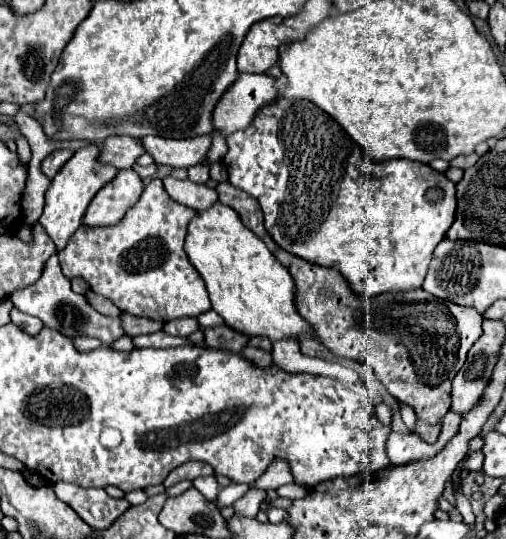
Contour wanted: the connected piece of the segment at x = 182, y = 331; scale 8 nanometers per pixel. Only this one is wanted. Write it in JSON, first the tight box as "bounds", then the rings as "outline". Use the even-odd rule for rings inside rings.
{"bounds":[162,317,200,337],"outline":[[[184,317],[184,319],[174,319],[174,321],[168,321],[164,323],[162,331],[168,333],[168,335],[178,335],[178,337],[188,337],[190,333],[194,333],[196,329],[200,329],[198,325],[198,319],[190,319],[190,317]]]}

